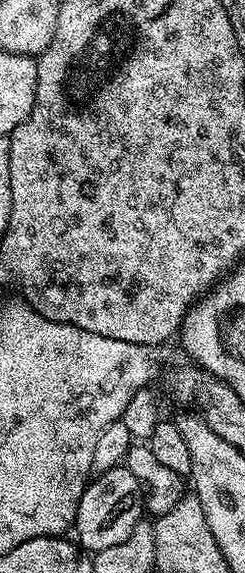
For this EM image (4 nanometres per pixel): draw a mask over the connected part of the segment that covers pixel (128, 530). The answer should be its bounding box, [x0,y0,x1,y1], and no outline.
[72,467,143,554]

